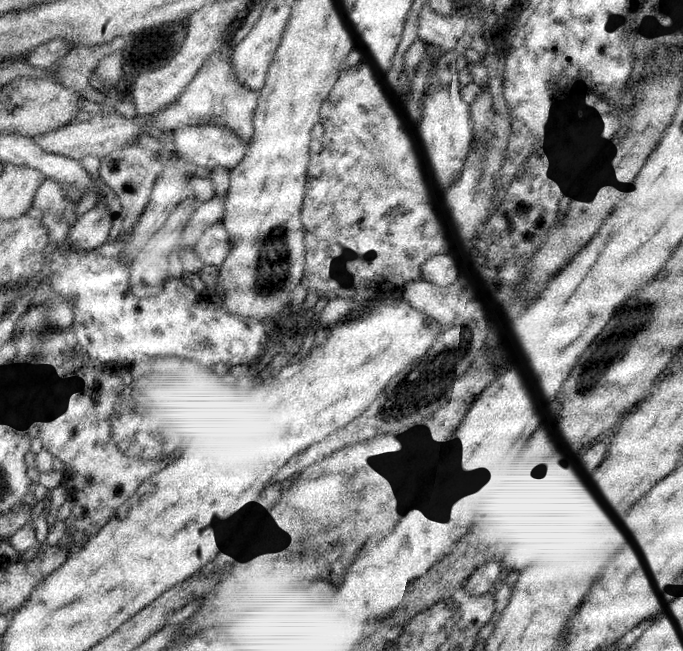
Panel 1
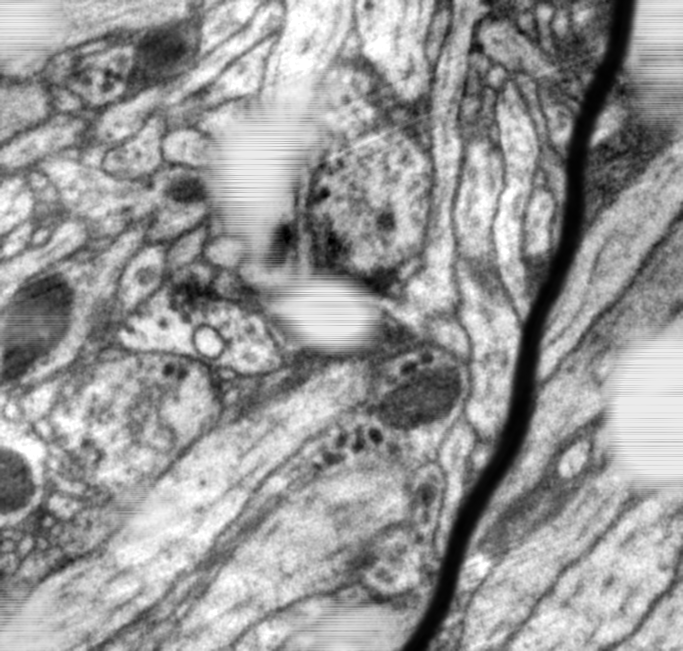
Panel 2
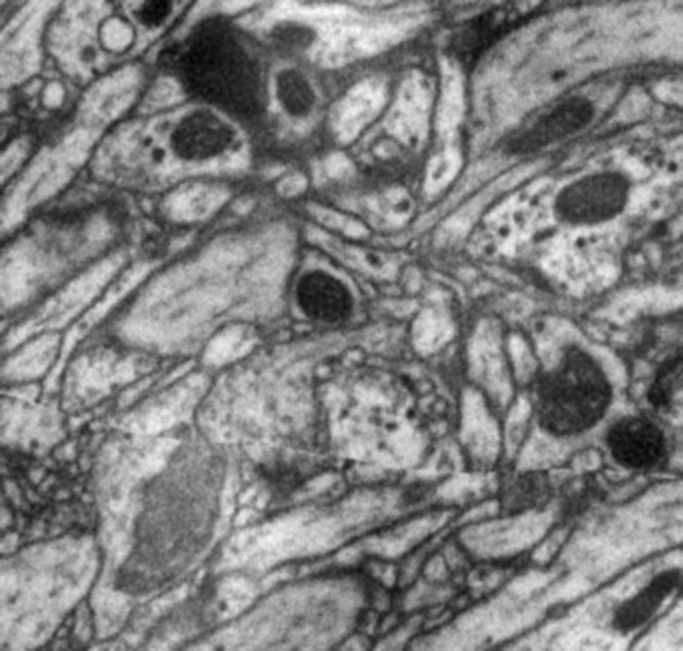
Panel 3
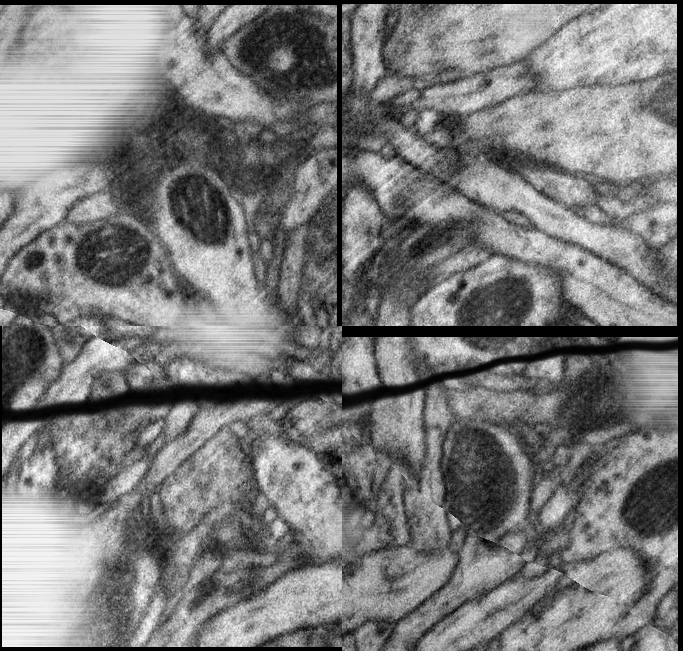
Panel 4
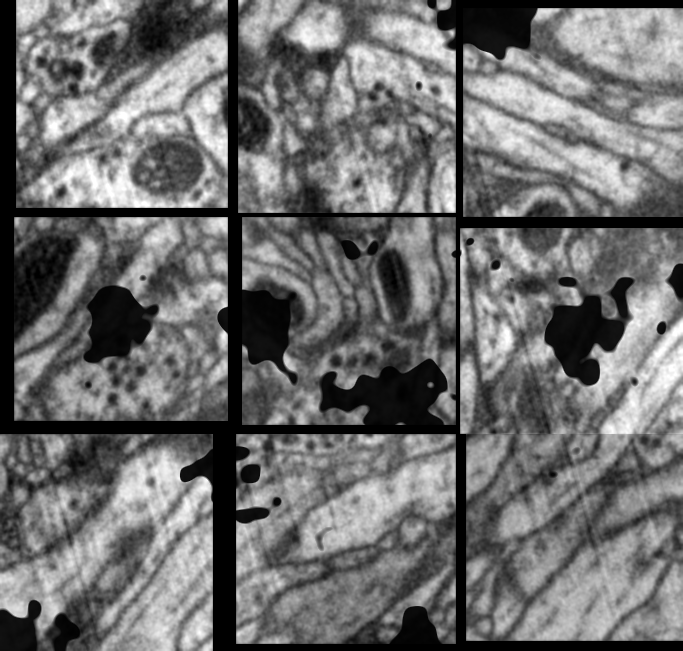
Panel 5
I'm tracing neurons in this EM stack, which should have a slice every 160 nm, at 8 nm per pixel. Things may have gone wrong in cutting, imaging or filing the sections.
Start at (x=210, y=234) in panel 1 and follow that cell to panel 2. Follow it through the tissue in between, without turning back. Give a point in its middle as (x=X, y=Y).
(x=228, y=252)

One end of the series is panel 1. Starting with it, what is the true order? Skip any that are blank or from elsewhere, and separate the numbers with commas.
1, 2, 5, 4, 3

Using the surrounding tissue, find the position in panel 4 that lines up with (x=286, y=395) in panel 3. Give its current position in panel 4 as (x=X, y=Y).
(x=236, y=490)

